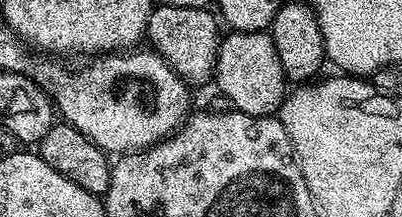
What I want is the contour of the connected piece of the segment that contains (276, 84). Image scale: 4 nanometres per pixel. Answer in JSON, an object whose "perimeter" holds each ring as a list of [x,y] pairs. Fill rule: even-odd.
{"perimeter":[[[230,31],[221,36],[214,79],[226,94],[231,108],[249,115],[274,115],[281,112],[288,94],[288,80],[280,65],[276,45],[266,31]]]}

